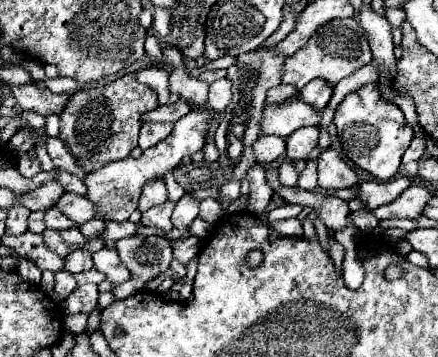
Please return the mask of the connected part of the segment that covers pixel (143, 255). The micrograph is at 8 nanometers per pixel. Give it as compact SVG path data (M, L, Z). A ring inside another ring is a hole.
M132 236L132 238L124 238L120 242L116 242L116 250L120 260L128 266L128 270L134 274L132 280L128 280L116 287L112 292L116 299L122 300L137 294L144 290L148 280L164 274L170 266L172 260L172 246L166 238L160 236Z

